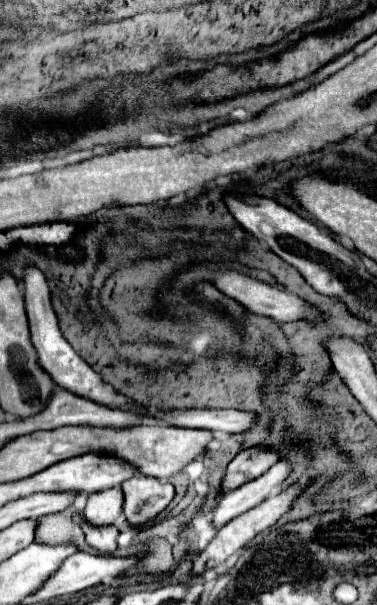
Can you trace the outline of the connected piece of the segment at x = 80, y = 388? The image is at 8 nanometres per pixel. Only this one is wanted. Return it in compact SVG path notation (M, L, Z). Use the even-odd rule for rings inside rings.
M36 267L26 269L24 273L24 285L26 285L26 315L28 315L28 323L30 323L30 335L32 335L32 343L38 351L38 361L40 365L52 375L54 383L58 387L68 389L70 393L88 397L100 405L114 405L114 407L124 407L128 403L126 397L120 397L112 385L104 383L102 377L98 373L94 373L90 369L90 365L68 345L68 341L62 337L60 329L58 329L58 319L56 313L52 309L50 303L50 291L44 279L44 273Z

